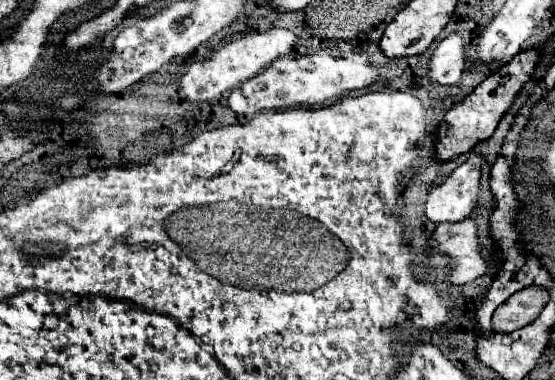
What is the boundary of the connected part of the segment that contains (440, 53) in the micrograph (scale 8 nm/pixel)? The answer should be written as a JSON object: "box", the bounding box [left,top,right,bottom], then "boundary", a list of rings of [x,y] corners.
{"box":[430,33,466,85],"boundary":[[[452,33],[440,41],[430,61],[430,81],[454,85],[466,71],[466,41],[460,33]]]}

